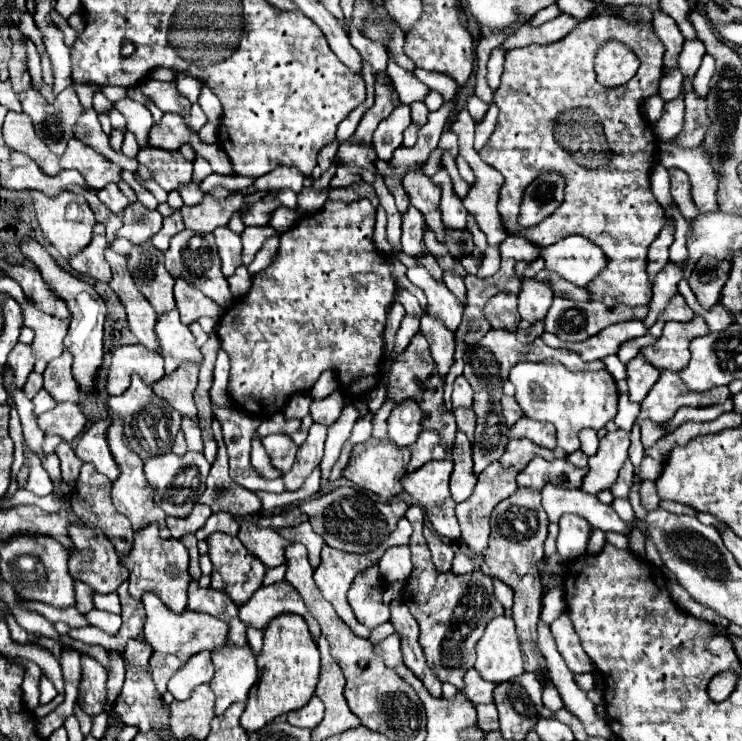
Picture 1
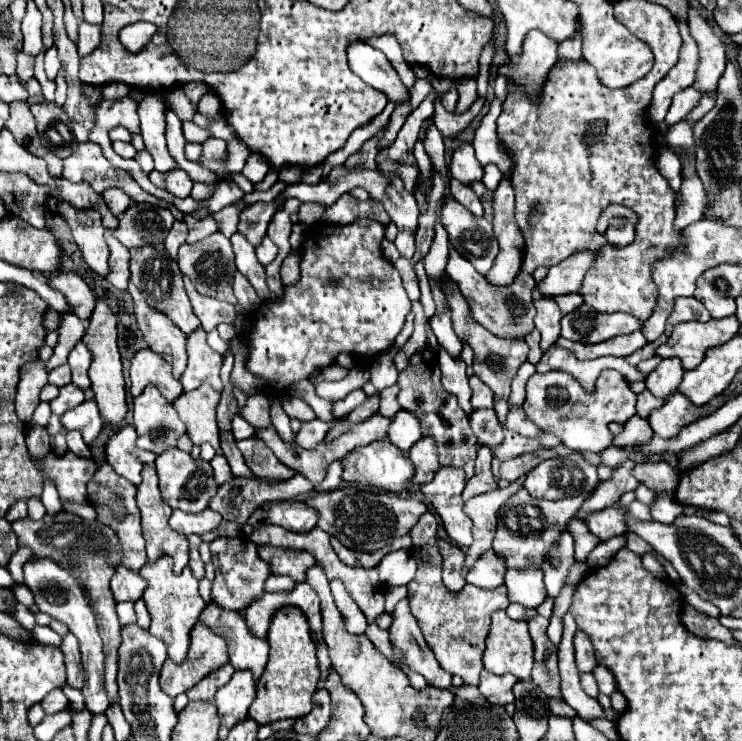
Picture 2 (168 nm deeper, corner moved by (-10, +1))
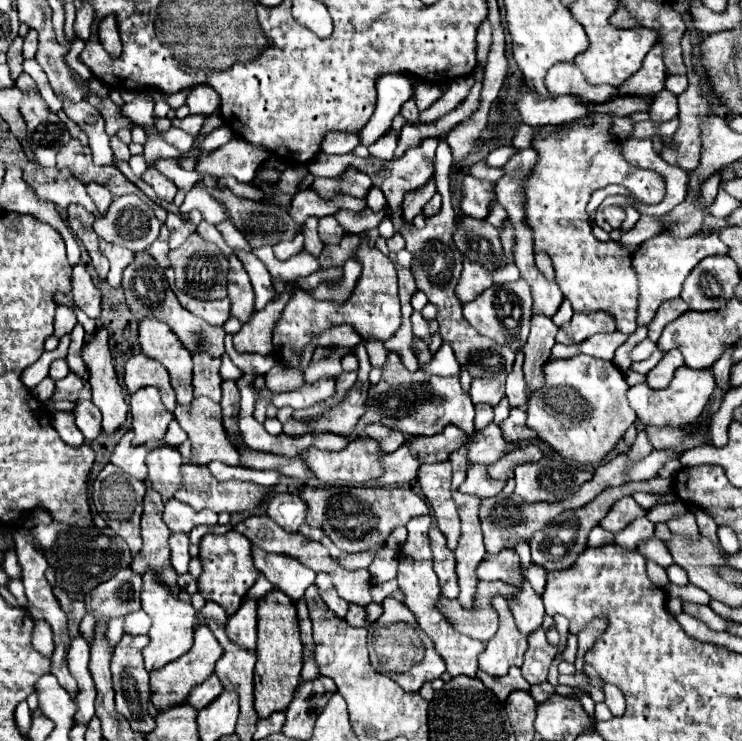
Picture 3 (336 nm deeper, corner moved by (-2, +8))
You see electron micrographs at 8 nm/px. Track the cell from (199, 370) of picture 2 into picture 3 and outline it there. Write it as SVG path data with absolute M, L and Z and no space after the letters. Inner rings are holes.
M198 352L194 358L194 396L206 396L214 402L222 398L220 358L210 358L206 352Z

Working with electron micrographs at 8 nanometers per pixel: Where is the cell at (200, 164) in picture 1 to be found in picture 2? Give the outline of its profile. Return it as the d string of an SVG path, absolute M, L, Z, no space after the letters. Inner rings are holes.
M218 181L216 183L212 183L212 185L204 185L204 183L194 183L194 189L192 189L192 197L196 199L196 201L204 201L204 199L208 199L214 191L216 191L216 187L218 187Z

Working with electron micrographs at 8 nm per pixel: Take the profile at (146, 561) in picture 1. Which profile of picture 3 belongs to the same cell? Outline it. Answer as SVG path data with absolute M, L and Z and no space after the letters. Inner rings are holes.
M152 572L144 574L144 586L142 586L142 610L152 618L150 626L150 642L146 644L142 656L148 672L158 670L166 666L168 662L174 662L176 658L184 656L192 648L192 632L196 622L196 610L190 602L190 596L186 592L180 592L180 596L174 596Z

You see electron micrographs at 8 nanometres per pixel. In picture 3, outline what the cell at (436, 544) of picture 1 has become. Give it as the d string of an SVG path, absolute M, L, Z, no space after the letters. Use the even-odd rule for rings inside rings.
M438 526L430 528L430 548L432 548L432 560L434 560L434 572L438 574L442 596L456 598L458 596L458 580L454 570L454 552L446 546L444 534Z

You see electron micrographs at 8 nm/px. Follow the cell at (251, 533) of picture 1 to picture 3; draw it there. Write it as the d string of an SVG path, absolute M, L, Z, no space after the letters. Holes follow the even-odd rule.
M254 546L252 558L258 572L262 572L268 578L268 582L280 592L284 592L292 602L300 600L304 596L304 590L316 578L316 572L312 572L310 568L306 568L304 564L300 564L290 556L268 554Z

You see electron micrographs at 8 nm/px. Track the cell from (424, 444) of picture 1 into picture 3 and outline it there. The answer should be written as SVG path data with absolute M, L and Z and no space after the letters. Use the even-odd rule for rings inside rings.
M400 446L392 454L384 454L384 474L380 480L376 480L378 486L390 486L390 484L404 484L418 476L420 462L410 454L406 446Z

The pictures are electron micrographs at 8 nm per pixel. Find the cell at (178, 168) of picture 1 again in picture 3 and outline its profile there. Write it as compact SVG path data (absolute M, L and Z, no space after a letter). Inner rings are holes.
M146 170L146 174L144 174L142 180L144 180L146 184L150 184L150 186L154 188L154 192L158 194L158 198L162 198L162 200L172 202L174 196L176 196L176 192L178 192L178 188L176 188L166 176L162 176L162 174L156 172L156 170Z

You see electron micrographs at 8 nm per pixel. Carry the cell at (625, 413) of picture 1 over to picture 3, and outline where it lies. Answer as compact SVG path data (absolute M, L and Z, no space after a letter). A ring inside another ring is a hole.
M682 366L676 370L676 376L672 384L664 390L652 390L648 384L636 384L628 390L628 402L636 416L646 426L670 426L670 428L688 428L698 422L704 406L710 400L710 394L714 390L714 376L710 370L692 370L688 366Z

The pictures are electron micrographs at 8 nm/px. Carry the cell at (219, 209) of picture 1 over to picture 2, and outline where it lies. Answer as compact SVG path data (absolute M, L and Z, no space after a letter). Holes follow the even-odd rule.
M186 213L186 215L184 215L184 221L186 221L186 225L188 225L188 241L194 241L194 243L200 241L200 239L204 239L206 235L218 231L216 221L214 221L212 215L206 215L206 217L202 217L202 219L196 219L194 215Z

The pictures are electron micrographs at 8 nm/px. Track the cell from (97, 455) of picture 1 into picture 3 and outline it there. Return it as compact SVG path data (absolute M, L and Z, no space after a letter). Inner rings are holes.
M130 430L122 436L120 444L114 448L112 452L112 464L122 468L126 474L138 478L138 480L146 480L146 454L152 450L154 446L142 444L142 446L134 446L132 438L130 438Z

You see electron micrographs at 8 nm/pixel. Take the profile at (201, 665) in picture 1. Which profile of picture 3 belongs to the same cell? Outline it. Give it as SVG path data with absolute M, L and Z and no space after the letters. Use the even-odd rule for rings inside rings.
M212 674L208 680L204 680L200 686L196 686L190 694L190 704L196 708L196 710L202 710L206 708L212 700L216 700L216 696L220 696L222 692L222 684L220 680Z

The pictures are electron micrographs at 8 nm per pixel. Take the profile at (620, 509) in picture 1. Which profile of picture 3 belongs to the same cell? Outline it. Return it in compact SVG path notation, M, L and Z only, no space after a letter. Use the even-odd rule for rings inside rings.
M638 518L616 534L616 544L628 550L636 550L642 542L654 538L654 524L648 518Z

